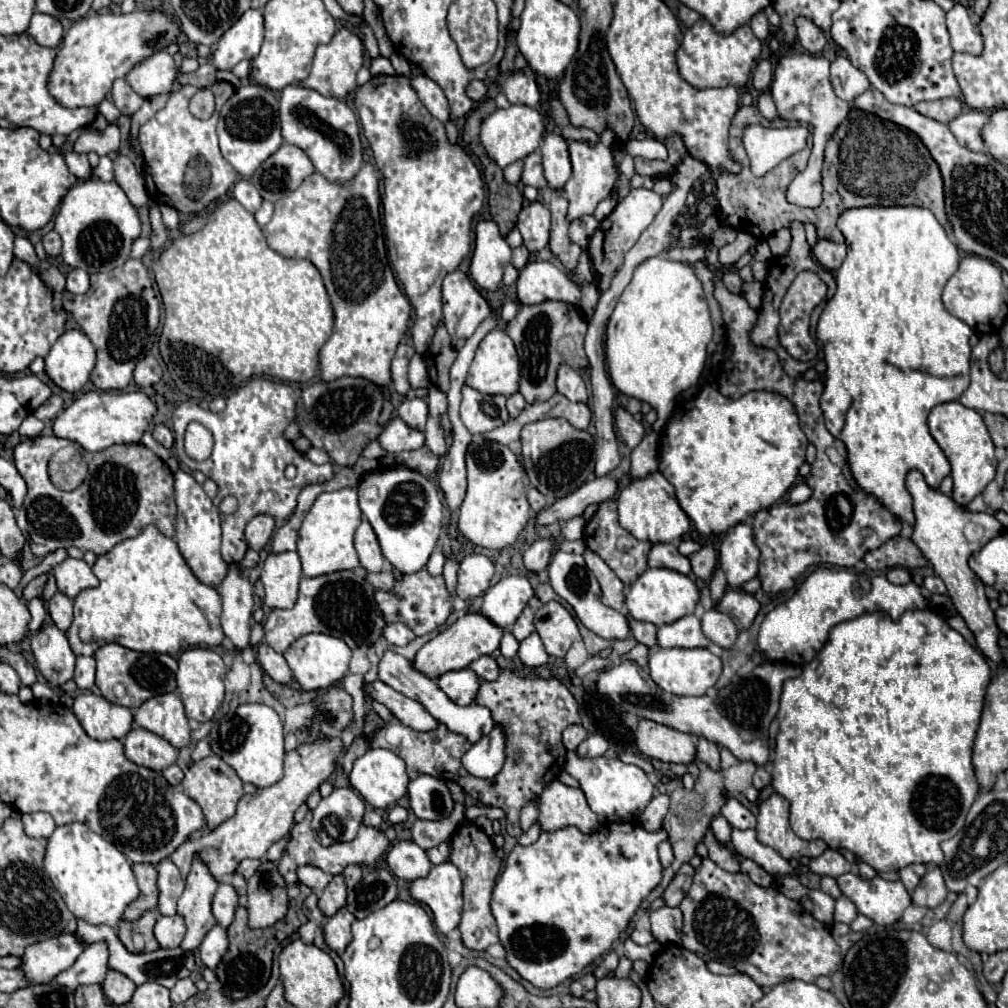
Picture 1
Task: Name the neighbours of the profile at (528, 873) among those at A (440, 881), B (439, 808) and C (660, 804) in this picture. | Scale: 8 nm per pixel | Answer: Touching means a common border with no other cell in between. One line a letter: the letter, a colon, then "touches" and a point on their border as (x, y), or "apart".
A: apart
B: apart
C: touches (648, 830)

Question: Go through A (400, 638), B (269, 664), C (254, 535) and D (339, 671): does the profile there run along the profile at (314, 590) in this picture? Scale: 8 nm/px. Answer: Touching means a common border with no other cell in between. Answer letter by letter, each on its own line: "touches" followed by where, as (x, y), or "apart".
A: touches (382, 631)
B: touches (272, 648)
C: apart
D: touches (324, 634)

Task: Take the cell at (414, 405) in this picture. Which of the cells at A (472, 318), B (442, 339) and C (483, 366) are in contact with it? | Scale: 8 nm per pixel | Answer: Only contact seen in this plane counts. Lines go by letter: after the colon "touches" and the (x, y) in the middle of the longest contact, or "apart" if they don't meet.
A: apart
B: apart
C: apart

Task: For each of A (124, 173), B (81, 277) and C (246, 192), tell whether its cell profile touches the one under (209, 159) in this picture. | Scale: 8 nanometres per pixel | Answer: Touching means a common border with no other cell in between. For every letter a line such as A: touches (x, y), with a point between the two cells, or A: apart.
A: touches (144, 185)
B: apart
C: touches (233, 184)

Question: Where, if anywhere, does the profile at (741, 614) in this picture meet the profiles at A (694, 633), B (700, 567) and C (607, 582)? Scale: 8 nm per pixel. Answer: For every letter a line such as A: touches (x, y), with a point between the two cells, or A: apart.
A: apart
B: apart
C: apart

